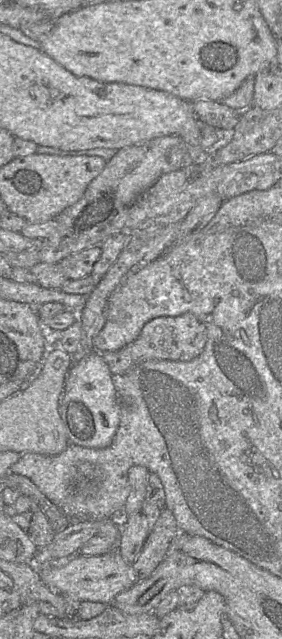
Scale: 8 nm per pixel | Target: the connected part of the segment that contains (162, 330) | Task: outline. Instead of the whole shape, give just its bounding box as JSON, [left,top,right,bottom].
[102,313,206,376]

